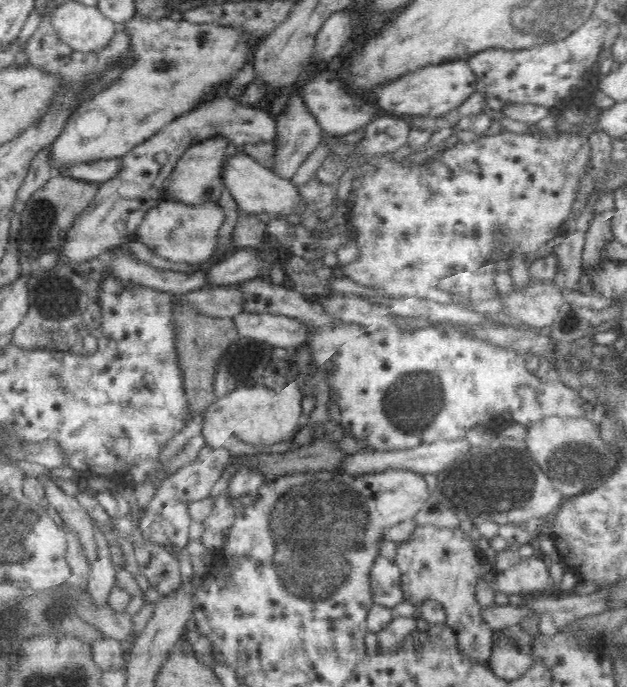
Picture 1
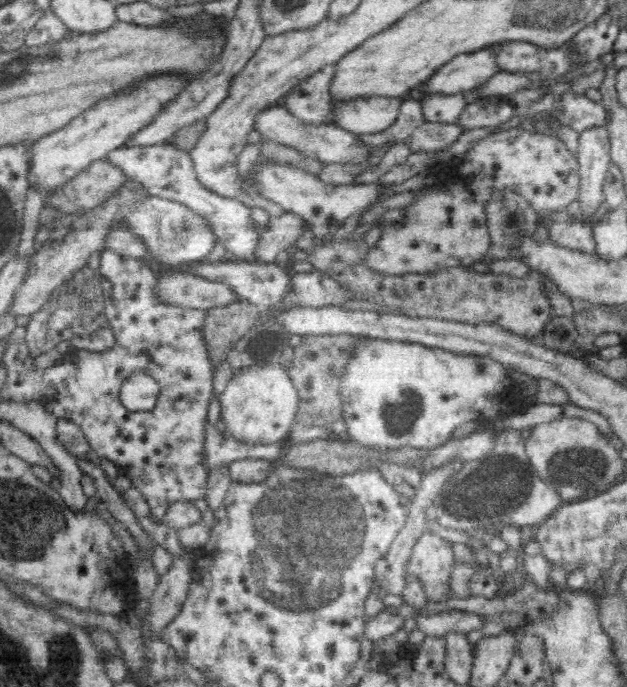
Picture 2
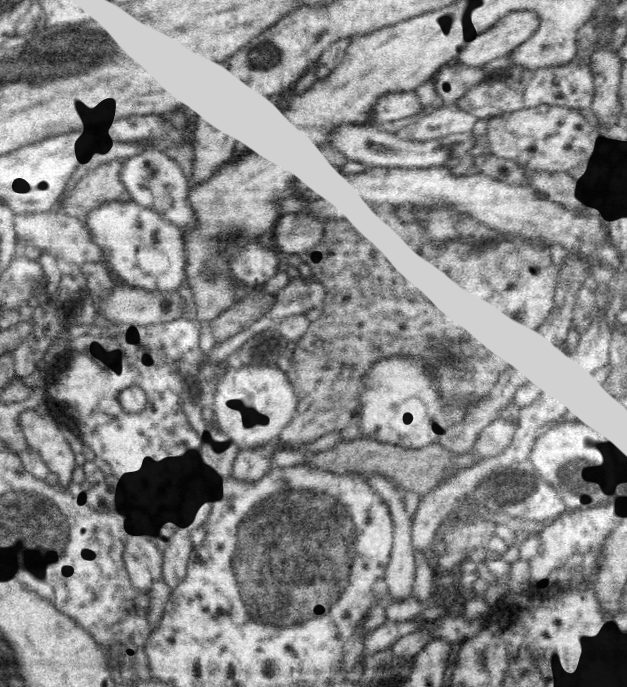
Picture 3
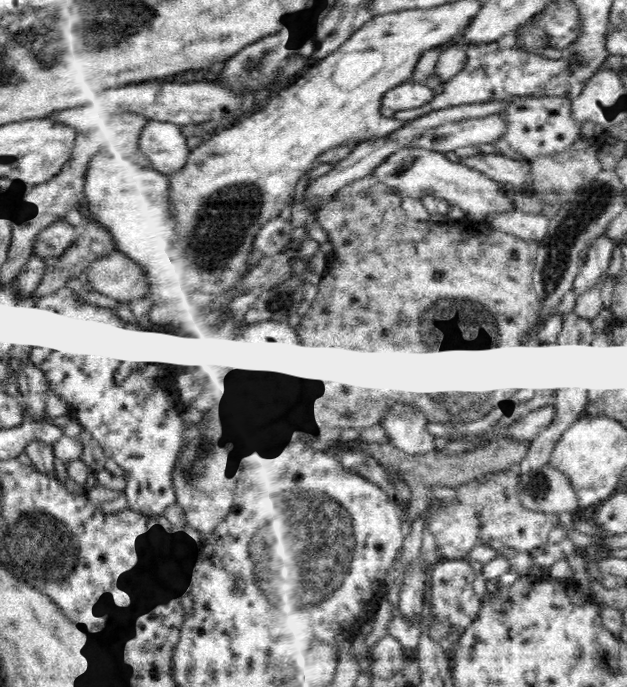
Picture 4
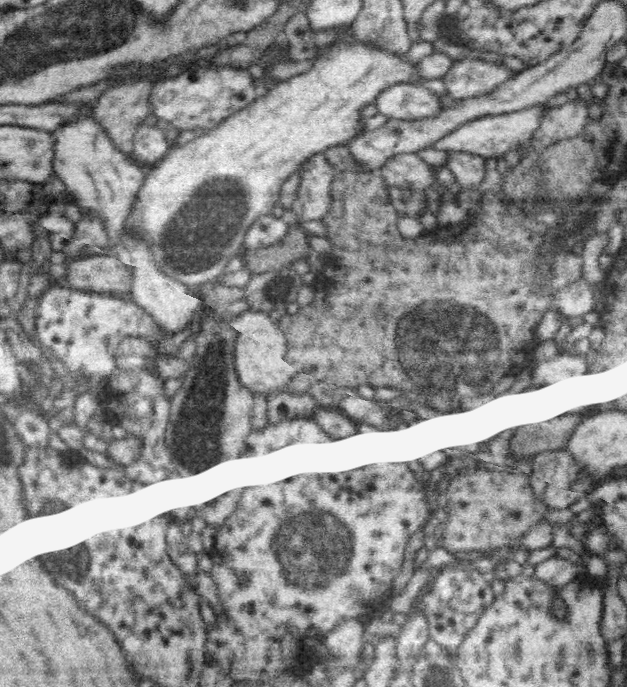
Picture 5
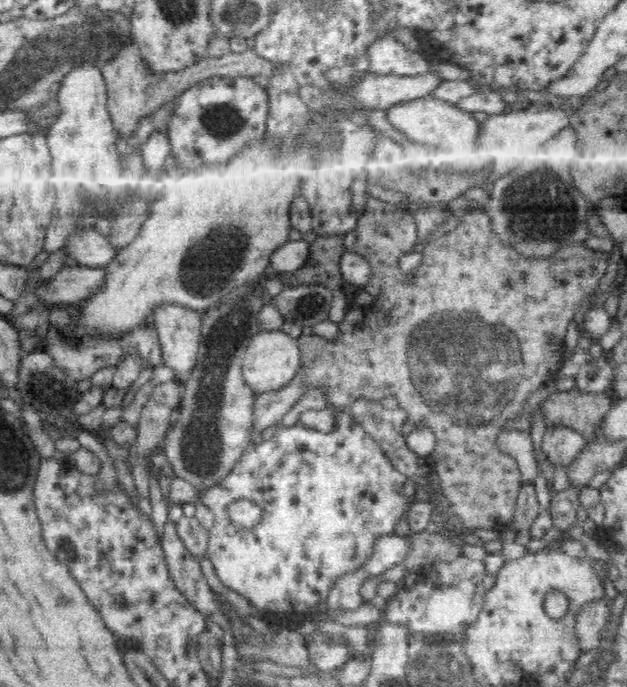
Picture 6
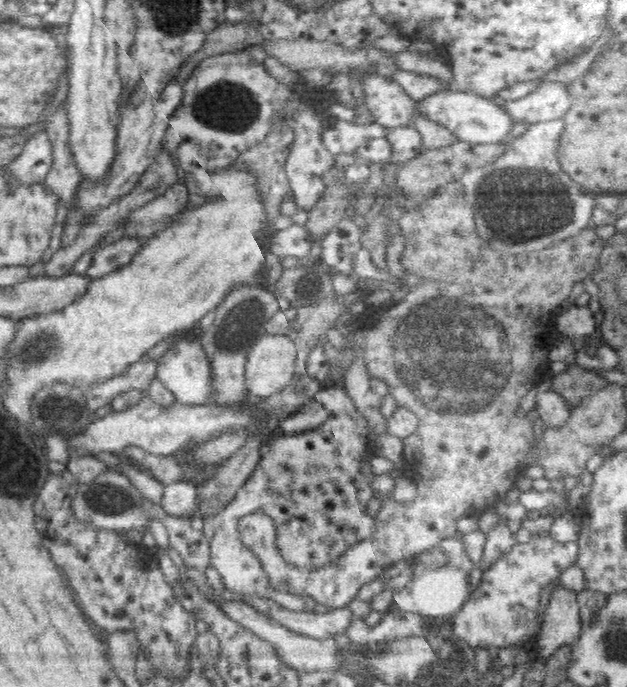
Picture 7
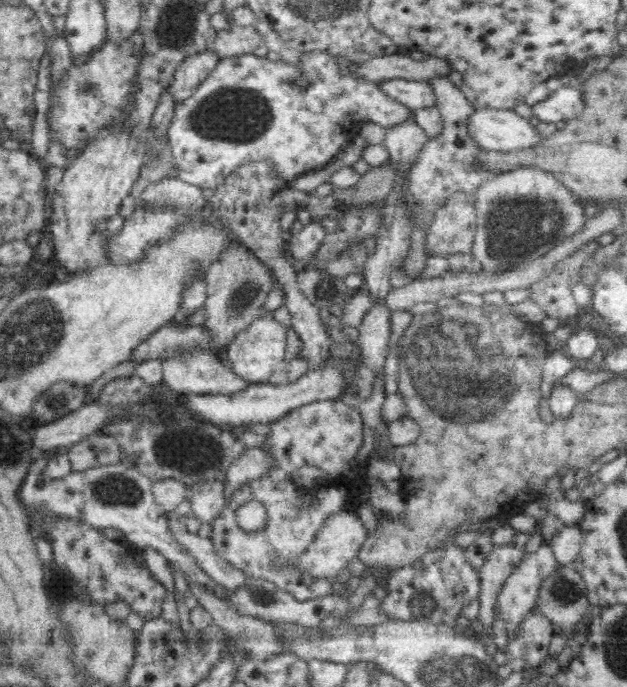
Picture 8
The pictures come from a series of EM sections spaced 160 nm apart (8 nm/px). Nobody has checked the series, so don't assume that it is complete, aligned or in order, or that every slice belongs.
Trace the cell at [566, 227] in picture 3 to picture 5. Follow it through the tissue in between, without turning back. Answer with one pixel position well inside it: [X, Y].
[403, 172]

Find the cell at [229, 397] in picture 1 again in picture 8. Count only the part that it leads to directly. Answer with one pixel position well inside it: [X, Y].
[255, 355]

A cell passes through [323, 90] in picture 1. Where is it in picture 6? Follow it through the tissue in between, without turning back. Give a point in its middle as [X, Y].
[426, 119]

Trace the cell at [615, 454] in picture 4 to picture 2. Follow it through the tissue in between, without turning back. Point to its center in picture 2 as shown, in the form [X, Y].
[578, 462]

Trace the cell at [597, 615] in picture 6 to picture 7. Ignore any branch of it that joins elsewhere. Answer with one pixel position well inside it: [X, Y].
[562, 625]

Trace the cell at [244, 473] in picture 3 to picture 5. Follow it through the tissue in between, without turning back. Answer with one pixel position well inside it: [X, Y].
[285, 406]

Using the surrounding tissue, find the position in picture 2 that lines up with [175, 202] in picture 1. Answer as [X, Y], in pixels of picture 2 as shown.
[186, 195]

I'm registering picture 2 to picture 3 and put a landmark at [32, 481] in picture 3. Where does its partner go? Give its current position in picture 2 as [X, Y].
[37, 475]

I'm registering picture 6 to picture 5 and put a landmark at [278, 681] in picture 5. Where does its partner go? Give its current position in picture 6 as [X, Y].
[274, 670]

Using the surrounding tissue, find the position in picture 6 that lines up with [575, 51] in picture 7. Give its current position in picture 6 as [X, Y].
[576, 63]

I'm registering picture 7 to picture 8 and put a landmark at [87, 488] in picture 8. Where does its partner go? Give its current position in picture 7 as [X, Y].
[94, 500]

